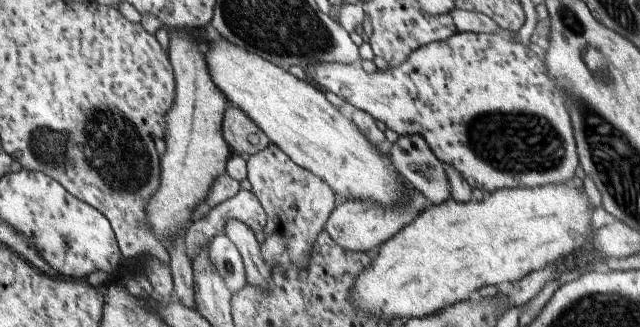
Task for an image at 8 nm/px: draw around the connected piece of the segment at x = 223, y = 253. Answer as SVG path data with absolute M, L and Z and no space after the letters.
M226 234L217 235L208 244L208 258L214 272L220 274L228 291L234 295L247 285L242 256Z

